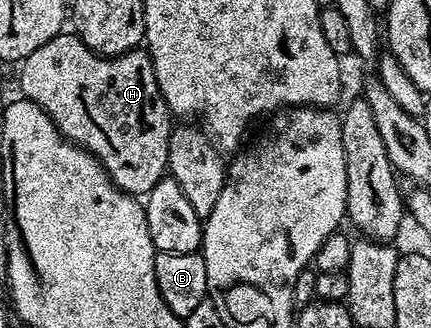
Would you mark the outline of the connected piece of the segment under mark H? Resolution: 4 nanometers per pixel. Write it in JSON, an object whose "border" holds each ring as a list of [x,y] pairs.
{"border":[[[62,32],[54,36],[54,40],[42,44],[38,52],[30,52],[30,56],[19,63],[18,70],[19,93],[41,106],[69,142],[89,150],[103,164],[104,171],[117,188],[133,196],[147,196],[154,184],[165,177],[174,115],[158,88],[154,64],[147,49],[137,48],[116,58],[106,58],[86,48],[75,32]]]}

